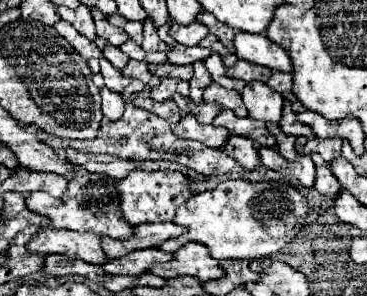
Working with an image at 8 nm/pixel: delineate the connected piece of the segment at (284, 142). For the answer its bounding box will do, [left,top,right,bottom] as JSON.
[267,123,297,161]

